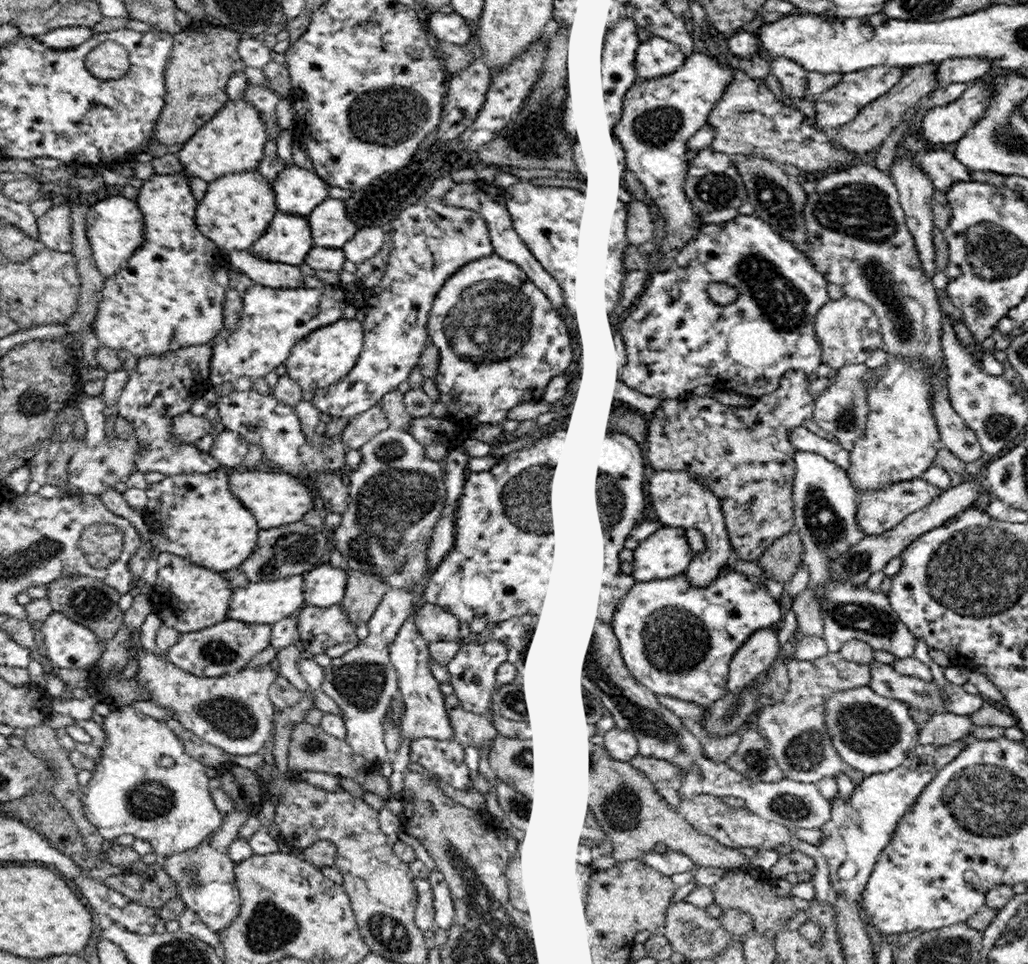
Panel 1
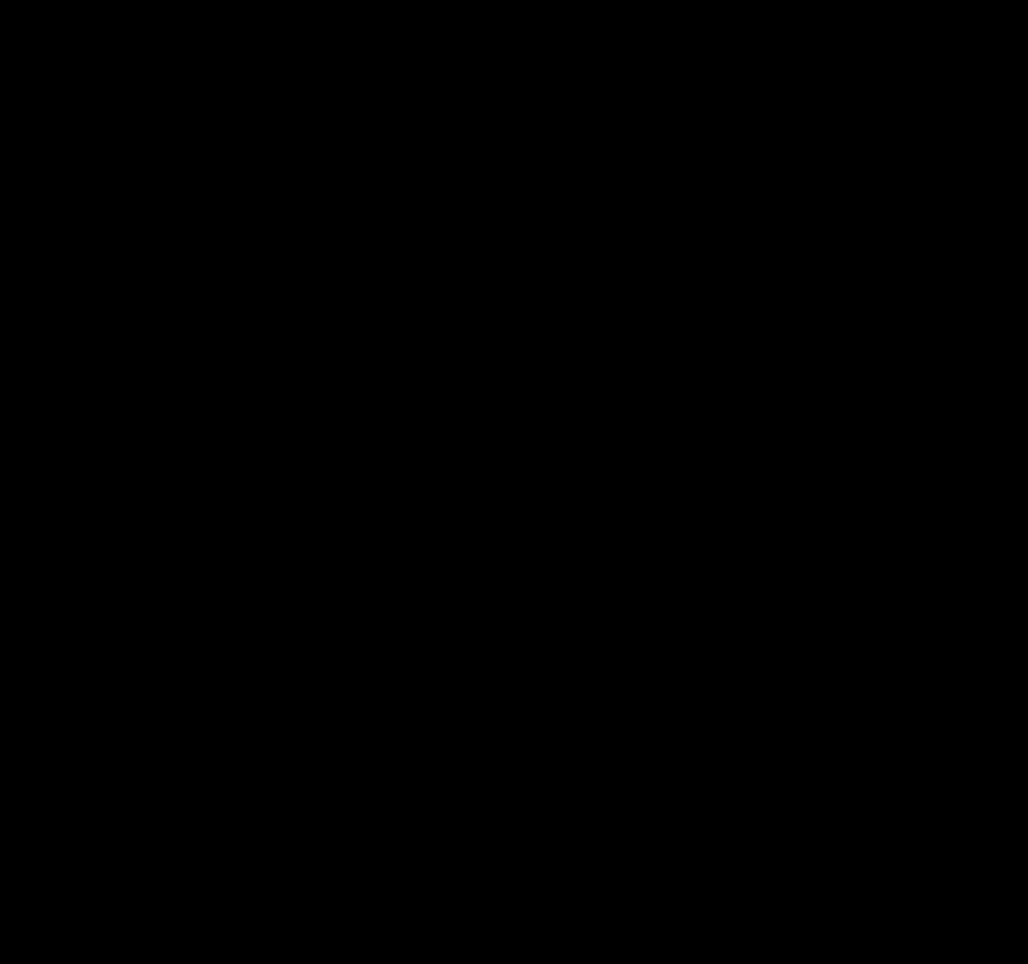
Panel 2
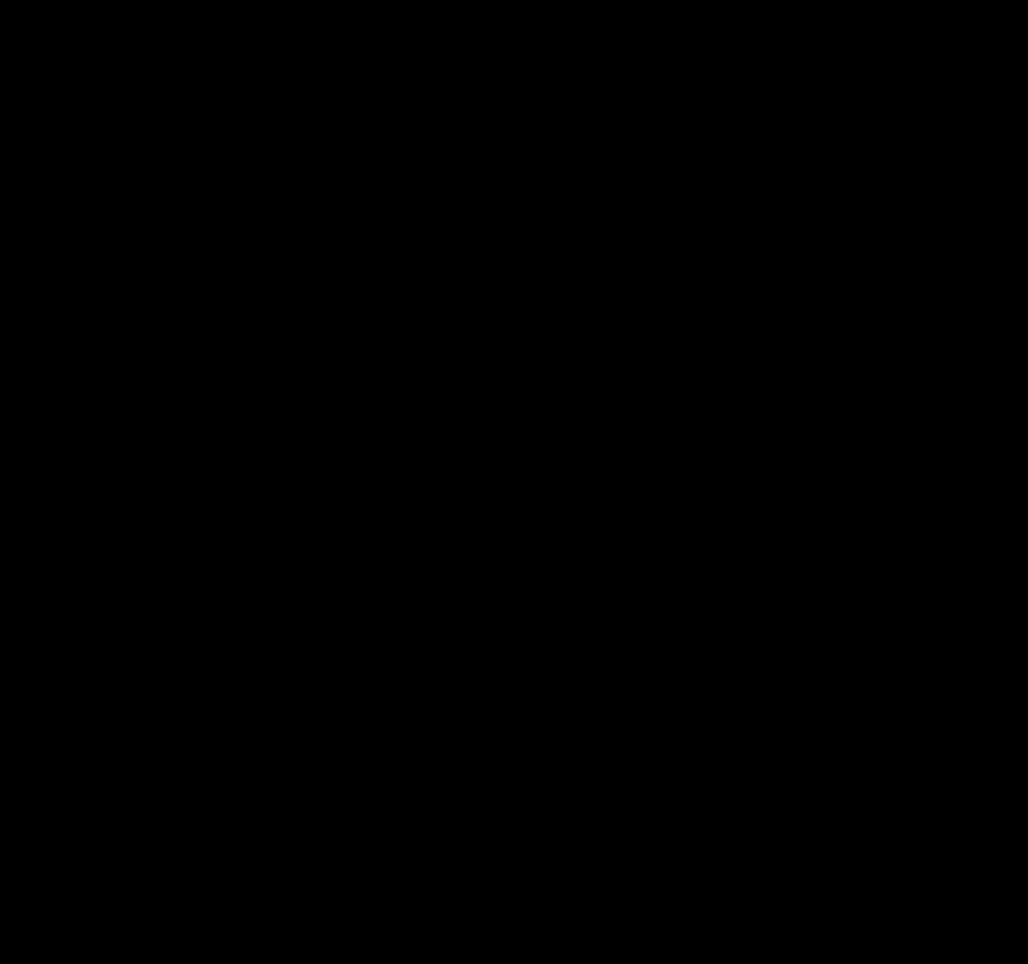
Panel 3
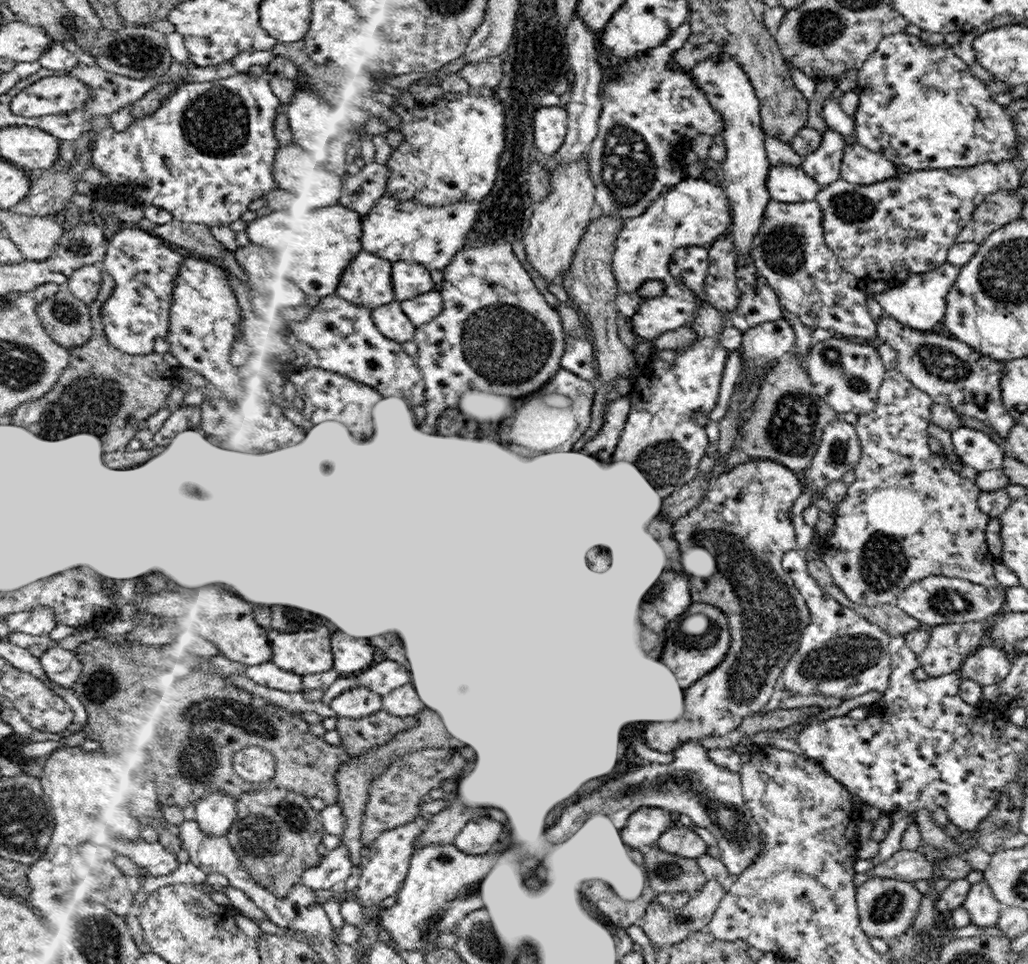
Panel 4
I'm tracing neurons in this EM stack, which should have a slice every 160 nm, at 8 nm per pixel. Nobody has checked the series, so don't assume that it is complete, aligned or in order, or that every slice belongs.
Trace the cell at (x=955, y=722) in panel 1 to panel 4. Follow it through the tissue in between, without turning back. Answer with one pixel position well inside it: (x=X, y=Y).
(x=887, y=906)

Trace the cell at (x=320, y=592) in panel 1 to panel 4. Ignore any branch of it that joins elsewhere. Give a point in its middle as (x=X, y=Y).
(x=351, y=652)

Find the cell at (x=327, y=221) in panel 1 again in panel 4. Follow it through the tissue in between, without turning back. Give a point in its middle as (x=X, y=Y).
(x=410, y=280)

